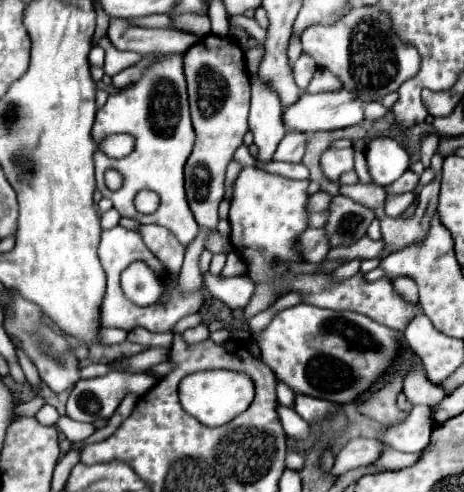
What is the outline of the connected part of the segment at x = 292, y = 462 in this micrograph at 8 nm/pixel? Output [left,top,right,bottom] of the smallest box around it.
[286,452,304,472]

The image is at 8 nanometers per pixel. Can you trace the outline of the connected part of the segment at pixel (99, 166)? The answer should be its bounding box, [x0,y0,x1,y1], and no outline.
[92,54,200,246]

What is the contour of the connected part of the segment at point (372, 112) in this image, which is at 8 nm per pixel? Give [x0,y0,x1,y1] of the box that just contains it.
[364,102,390,120]

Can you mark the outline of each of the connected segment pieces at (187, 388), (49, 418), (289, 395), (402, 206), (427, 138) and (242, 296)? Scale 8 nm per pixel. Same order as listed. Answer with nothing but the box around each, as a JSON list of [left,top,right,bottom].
[[180,370,254,426],[36,404,60,426],[278,380,294,408],[384,192,416,218],[420,134,440,168],[204,272,254,310]]

